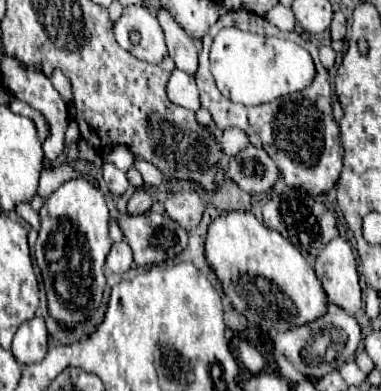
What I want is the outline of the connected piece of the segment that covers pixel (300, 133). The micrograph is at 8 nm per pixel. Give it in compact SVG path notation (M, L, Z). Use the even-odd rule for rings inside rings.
M234 12L234 14L222 16L210 28L210 32L204 36L202 42L204 42L204 48L200 52L200 66L198 66L198 72L196 72L196 84L198 84L198 90L200 90L200 104L202 104L202 108L206 108L212 114L214 124L220 130L234 128L234 126L244 130L248 134L250 144L254 144L258 148L264 148L268 152L268 156L276 162L276 166L278 166L278 170L280 170L280 174L282 174L282 178L288 186L302 188L302 190L306 190L308 194L314 194L314 196L328 192L338 182L338 176L340 176L340 170L342 170L344 150L338 142L338 130L340 128L332 118L330 76L318 60L318 48L310 42L304 42L296 32L280 32L276 26L268 24L266 18L262 18L254 12ZM228 26L242 28L242 30L248 28L248 32L272 34L272 36L282 36L282 38L300 42L312 54L312 58L316 62L314 82L298 94L288 94L288 96L282 96L282 98L272 100L272 102L262 104L262 106L242 106L242 104L236 104L236 102L224 98L218 92L218 88L214 84L214 78L210 74L208 52L210 52L214 36L222 28L228 28Z

